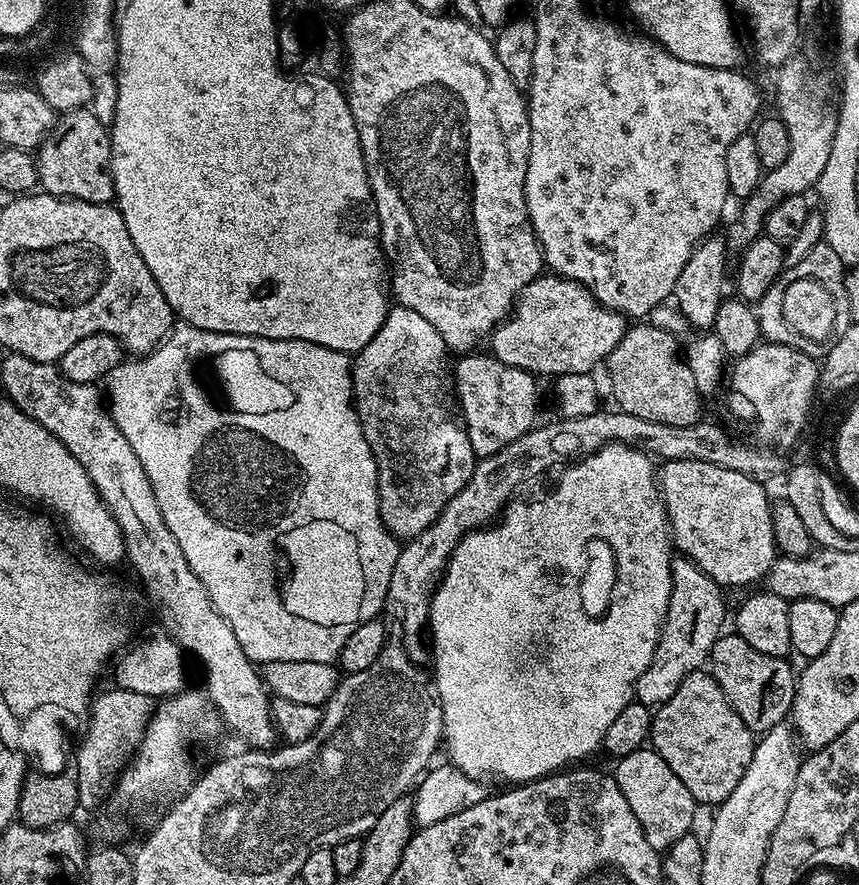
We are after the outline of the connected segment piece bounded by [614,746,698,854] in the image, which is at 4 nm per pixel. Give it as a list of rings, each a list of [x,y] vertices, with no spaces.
[[[645,746],[634,750],[634,754],[626,754],[615,761],[614,775],[618,782],[618,790],[622,790],[626,802],[630,802],[630,810],[634,810],[634,818],[638,818],[638,826],[642,826],[642,834],[646,842],[657,854],[663,853],[678,838],[689,835],[693,831],[692,819],[696,816],[698,805],[696,799],[686,790],[686,785],[679,780],[678,774],[662,762],[662,758],[651,748]]]

